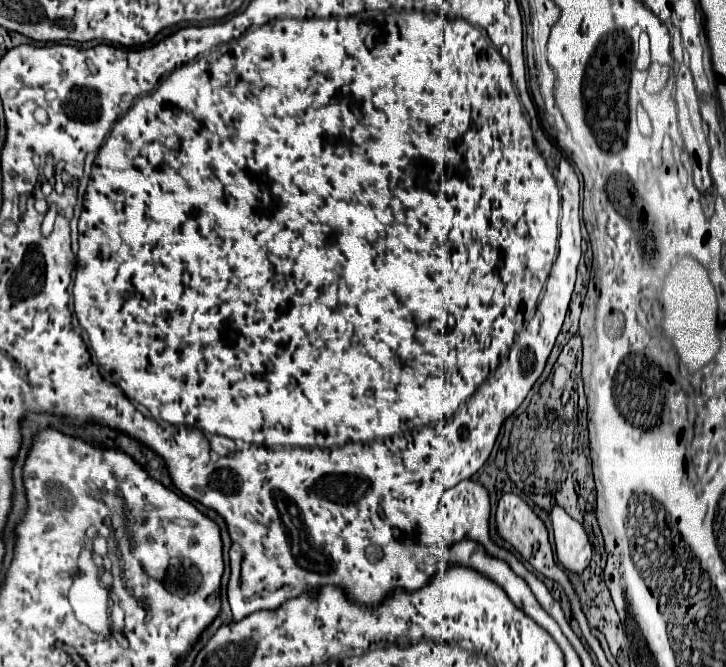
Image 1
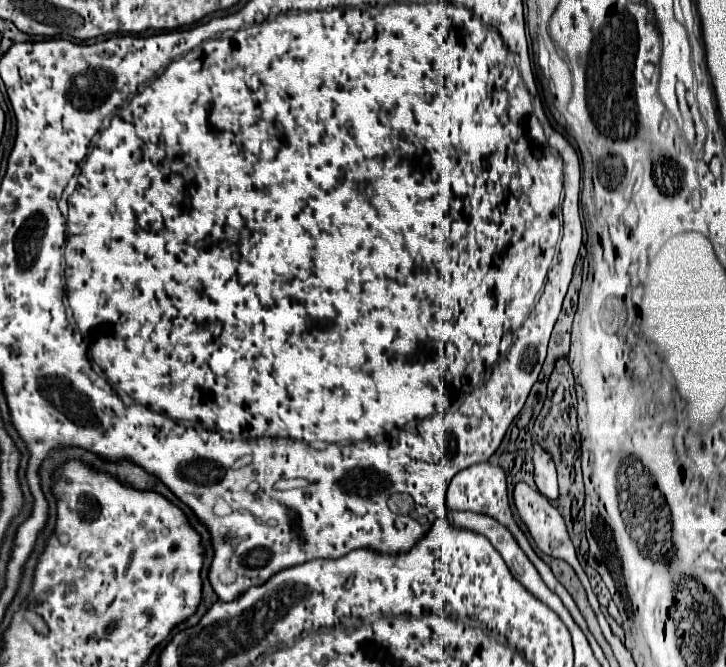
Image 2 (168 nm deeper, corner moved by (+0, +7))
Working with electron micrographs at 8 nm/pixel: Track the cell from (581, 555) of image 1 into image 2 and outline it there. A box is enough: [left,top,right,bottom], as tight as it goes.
[532,441,558,499]

